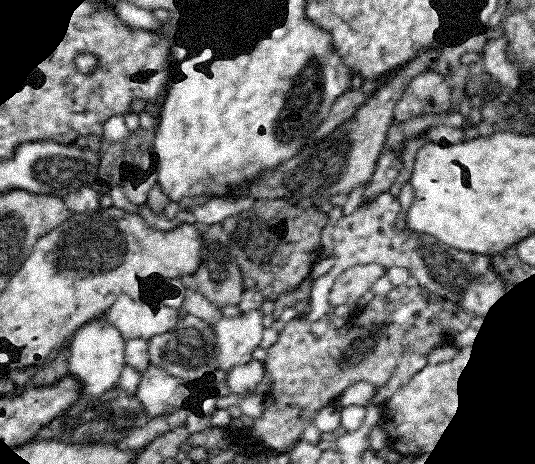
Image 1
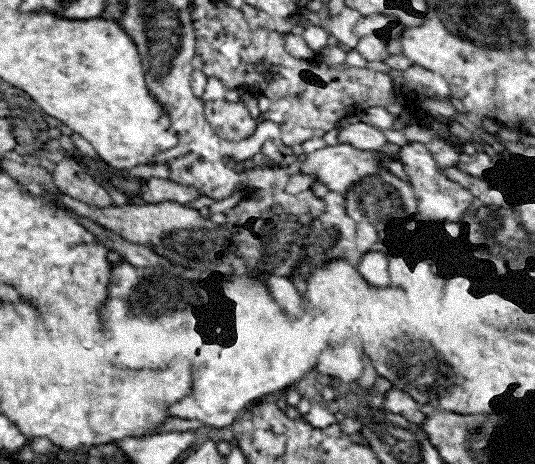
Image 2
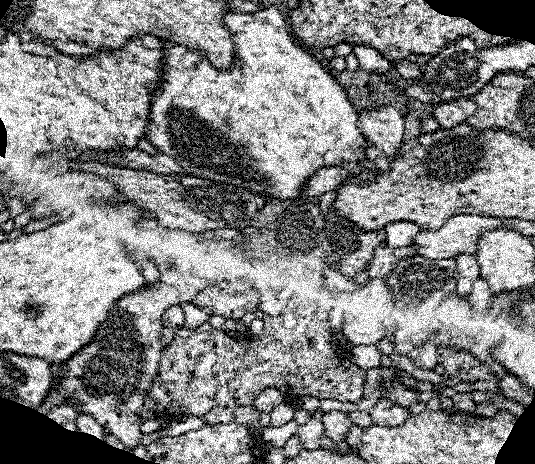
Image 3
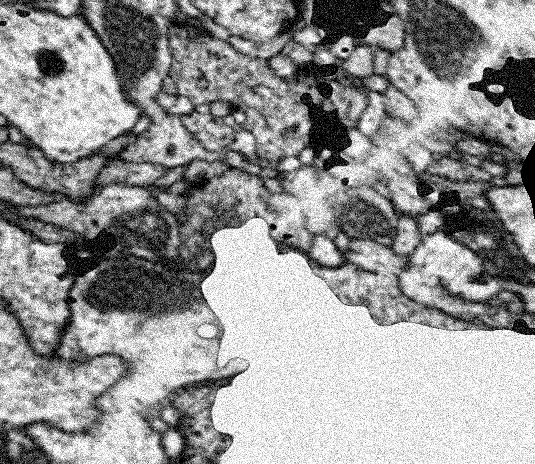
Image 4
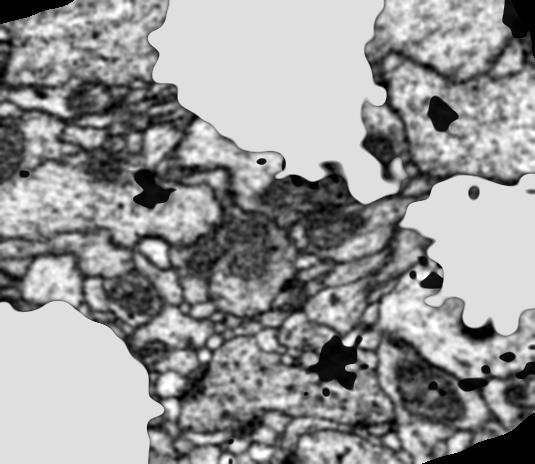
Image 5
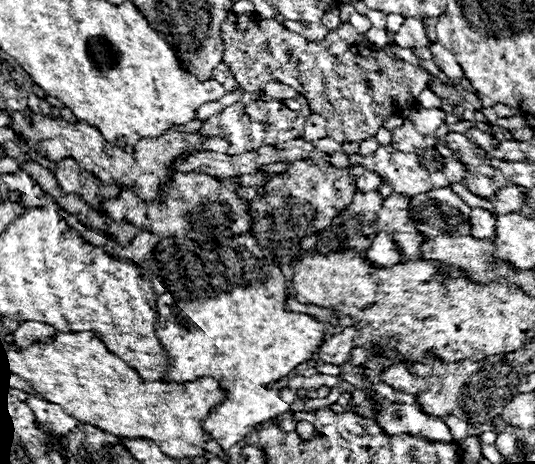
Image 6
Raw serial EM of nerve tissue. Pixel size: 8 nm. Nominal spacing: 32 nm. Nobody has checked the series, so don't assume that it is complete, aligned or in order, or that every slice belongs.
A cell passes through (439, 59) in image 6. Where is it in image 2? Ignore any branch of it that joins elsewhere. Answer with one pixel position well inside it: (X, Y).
(419, 80)

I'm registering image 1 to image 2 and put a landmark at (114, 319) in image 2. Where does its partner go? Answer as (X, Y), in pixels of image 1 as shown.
(316, 45)

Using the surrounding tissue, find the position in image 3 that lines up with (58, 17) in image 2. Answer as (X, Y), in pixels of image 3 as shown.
(5, 350)

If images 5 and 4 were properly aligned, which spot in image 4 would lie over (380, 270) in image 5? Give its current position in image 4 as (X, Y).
(120, 162)

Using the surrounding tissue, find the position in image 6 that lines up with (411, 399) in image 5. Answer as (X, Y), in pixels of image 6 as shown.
(201, 24)

